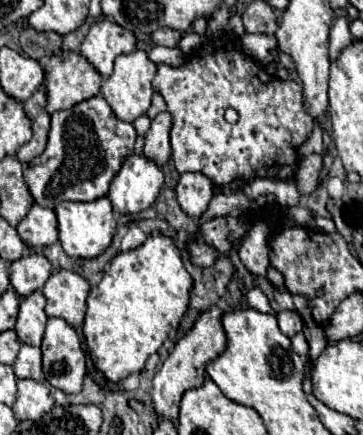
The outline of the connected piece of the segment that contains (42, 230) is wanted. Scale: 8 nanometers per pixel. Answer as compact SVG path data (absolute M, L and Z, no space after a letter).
M33 204L29 214L19 222L17 232L29 246L47 246L57 242L59 228L55 212L51 208Z

